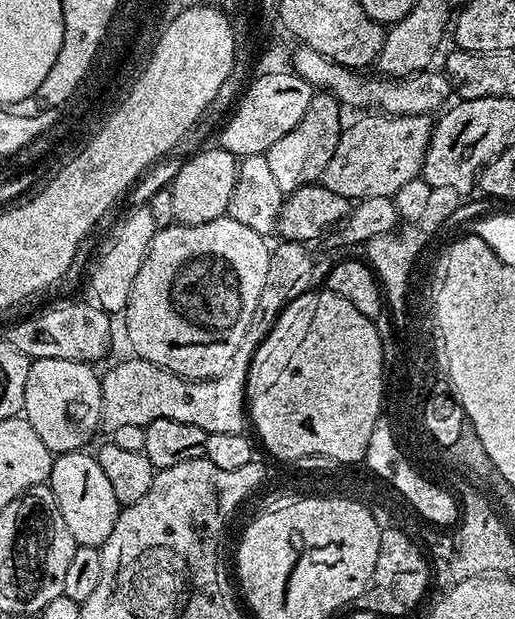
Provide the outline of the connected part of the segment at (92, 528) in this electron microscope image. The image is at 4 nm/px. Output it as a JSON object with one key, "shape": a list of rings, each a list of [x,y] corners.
{"shape":[[[91,451],[62,452],[53,459],[52,473],[47,483],[54,498],[58,502],[58,510],[62,510],[62,518],[70,534],[74,534],[77,545],[85,544],[91,548],[99,548],[110,538],[110,530],[114,530],[114,522],[118,522],[121,505],[114,498],[114,490],[110,481],[98,466],[95,455]]]}

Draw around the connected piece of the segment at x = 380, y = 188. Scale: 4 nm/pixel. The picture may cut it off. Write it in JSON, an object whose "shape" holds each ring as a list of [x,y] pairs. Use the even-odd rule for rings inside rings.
{"shape":[[[364,114],[361,120],[345,127],[340,134],[338,150],[326,166],[322,183],[326,190],[359,202],[379,196],[395,197],[406,182],[417,179],[424,171],[424,159],[432,137],[434,120],[427,116],[390,116]]]}

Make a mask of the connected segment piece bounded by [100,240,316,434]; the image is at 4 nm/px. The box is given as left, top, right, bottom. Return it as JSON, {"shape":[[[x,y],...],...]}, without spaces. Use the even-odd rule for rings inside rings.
{"shape":[[[284,240],[271,249],[270,270],[266,270],[266,286],[262,286],[262,298],[258,298],[256,316],[248,327],[248,336],[242,338],[234,362],[214,380],[188,380],[159,368],[139,358],[124,360],[108,373],[103,373],[102,410],[100,419],[105,429],[118,426],[147,426],[158,418],[174,418],[174,422],[190,422],[202,430],[218,434],[238,434],[246,428],[246,385],[248,367],[257,344],[261,344],[272,329],[276,317],[290,301],[298,299],[303,292],[313,287],[312,271],[316,264],[308,253],[309,245],[298,240]]]}

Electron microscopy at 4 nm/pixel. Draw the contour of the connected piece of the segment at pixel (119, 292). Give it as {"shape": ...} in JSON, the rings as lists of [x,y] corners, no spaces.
{"shape":[[[147,206],[132,208],[121,220],[116,220],[108,228],[108,233],[100,240],[96,248],[96,257],[88,268],[88,284],[92,287],[95,303],[109,314],[123,313],[130,298],[130,286],[134,286],[134,277],[142,270],[142,262],[150,250],[150,242],[158,231],[154,214]]]}

